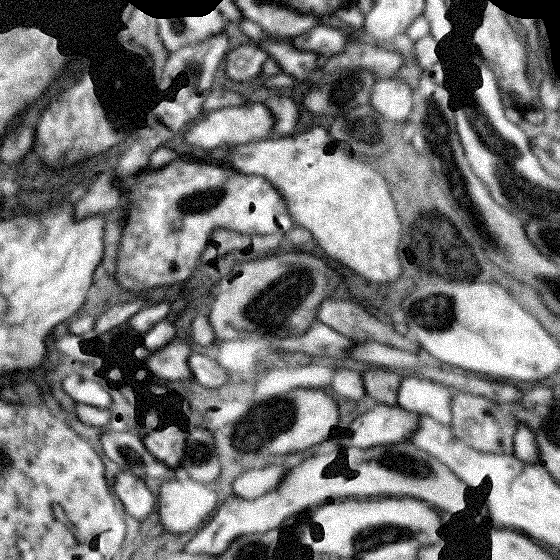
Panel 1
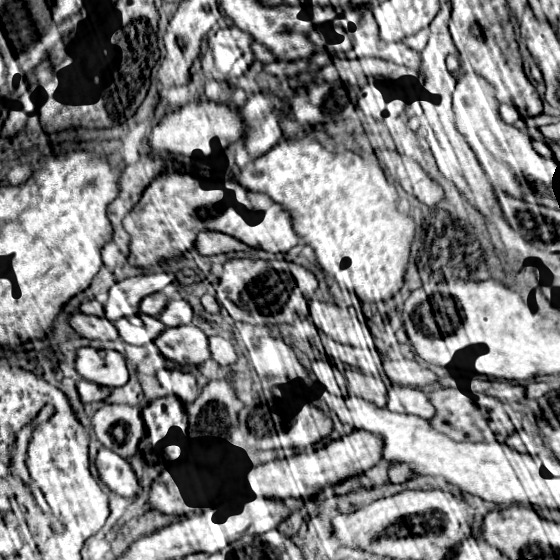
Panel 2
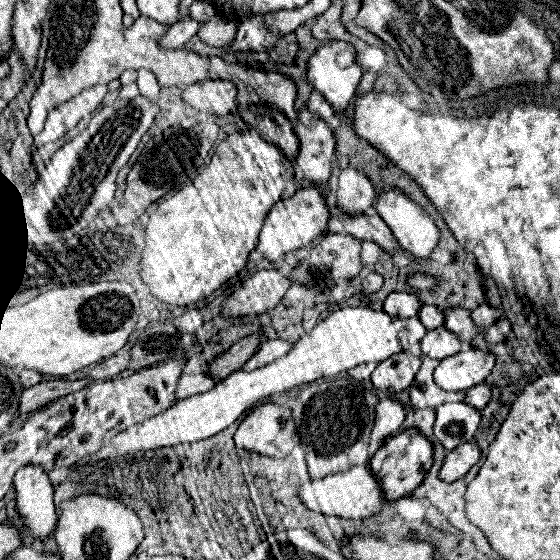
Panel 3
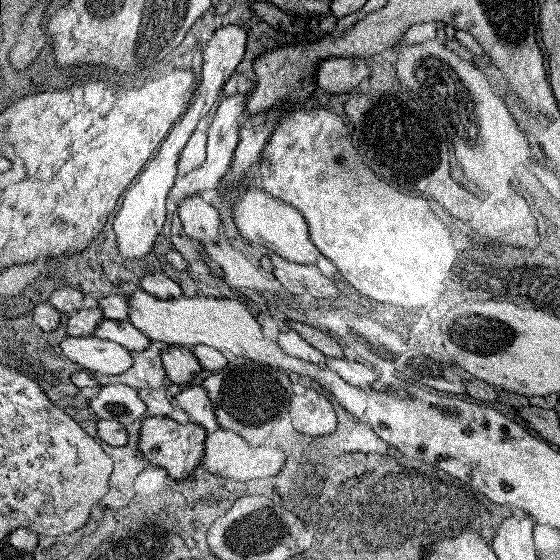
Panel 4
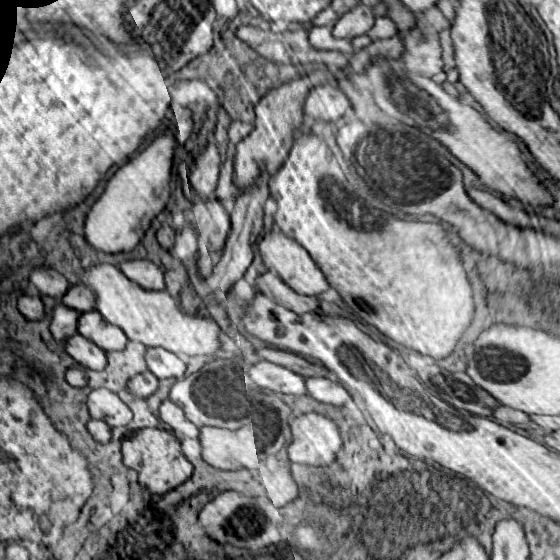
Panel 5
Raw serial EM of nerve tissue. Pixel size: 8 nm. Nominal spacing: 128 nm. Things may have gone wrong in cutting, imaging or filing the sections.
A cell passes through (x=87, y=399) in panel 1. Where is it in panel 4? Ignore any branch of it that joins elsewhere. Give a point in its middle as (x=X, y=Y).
(x=99, y=357)

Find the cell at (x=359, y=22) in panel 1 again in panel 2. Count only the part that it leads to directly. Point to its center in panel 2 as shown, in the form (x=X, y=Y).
(x=279, y=27)

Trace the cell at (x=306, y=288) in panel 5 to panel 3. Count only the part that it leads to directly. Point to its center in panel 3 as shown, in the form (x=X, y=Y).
(x=291, y=225)

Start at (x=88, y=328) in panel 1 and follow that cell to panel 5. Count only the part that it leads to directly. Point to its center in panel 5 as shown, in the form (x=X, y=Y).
(x=49, y=283)

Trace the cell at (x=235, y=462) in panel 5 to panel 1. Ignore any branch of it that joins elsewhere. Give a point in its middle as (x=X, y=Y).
(x=183, y=504)

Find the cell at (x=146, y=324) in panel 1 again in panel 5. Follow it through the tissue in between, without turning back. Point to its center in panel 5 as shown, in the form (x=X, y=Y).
(x=81, y=298)

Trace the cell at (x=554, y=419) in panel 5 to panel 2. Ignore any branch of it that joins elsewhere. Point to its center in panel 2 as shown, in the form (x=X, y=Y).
(x=535, y=390)

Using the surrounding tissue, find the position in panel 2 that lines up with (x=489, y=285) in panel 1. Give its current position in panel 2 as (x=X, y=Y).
(x=488, y=282)

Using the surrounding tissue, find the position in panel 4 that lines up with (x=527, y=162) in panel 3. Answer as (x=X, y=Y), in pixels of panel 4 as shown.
(x=65, y=155)

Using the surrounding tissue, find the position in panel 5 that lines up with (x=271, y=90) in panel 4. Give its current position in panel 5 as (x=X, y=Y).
(x=274, y=127)

